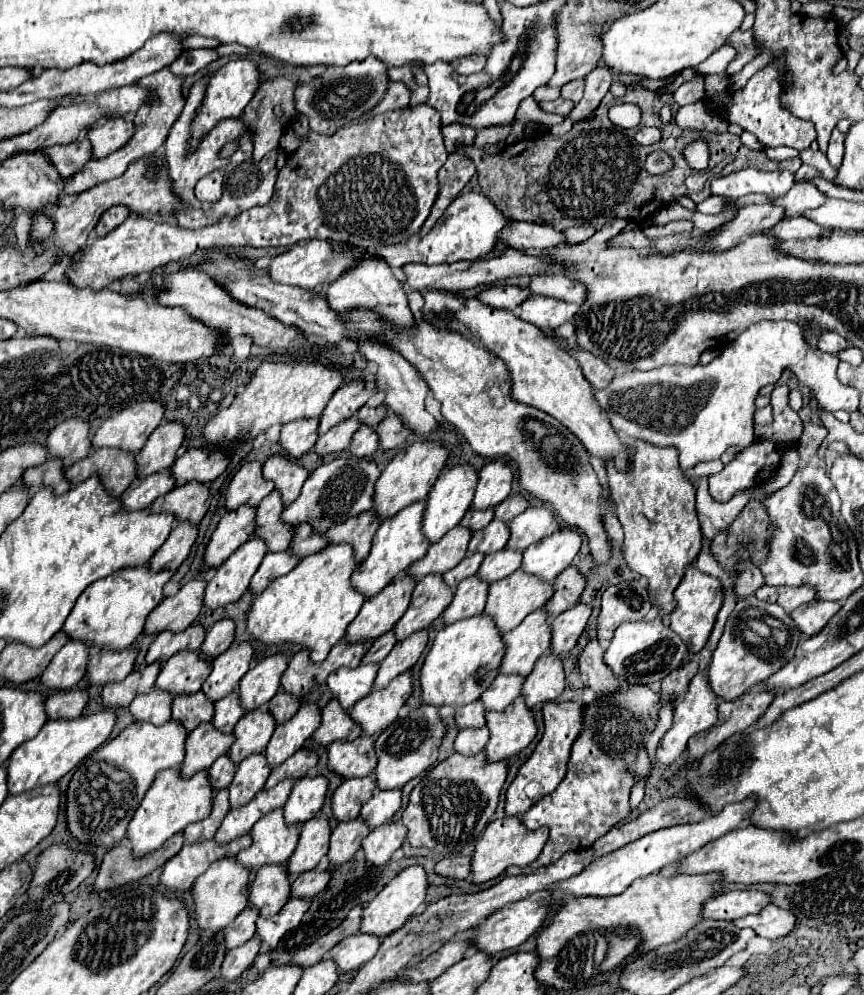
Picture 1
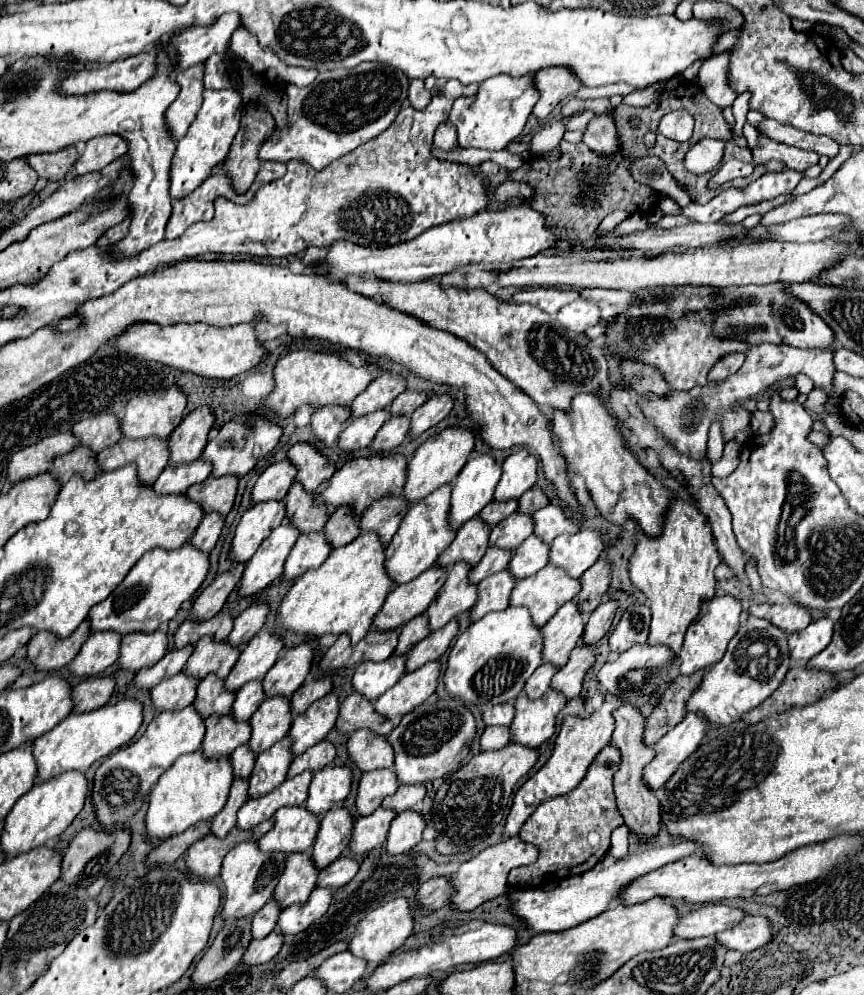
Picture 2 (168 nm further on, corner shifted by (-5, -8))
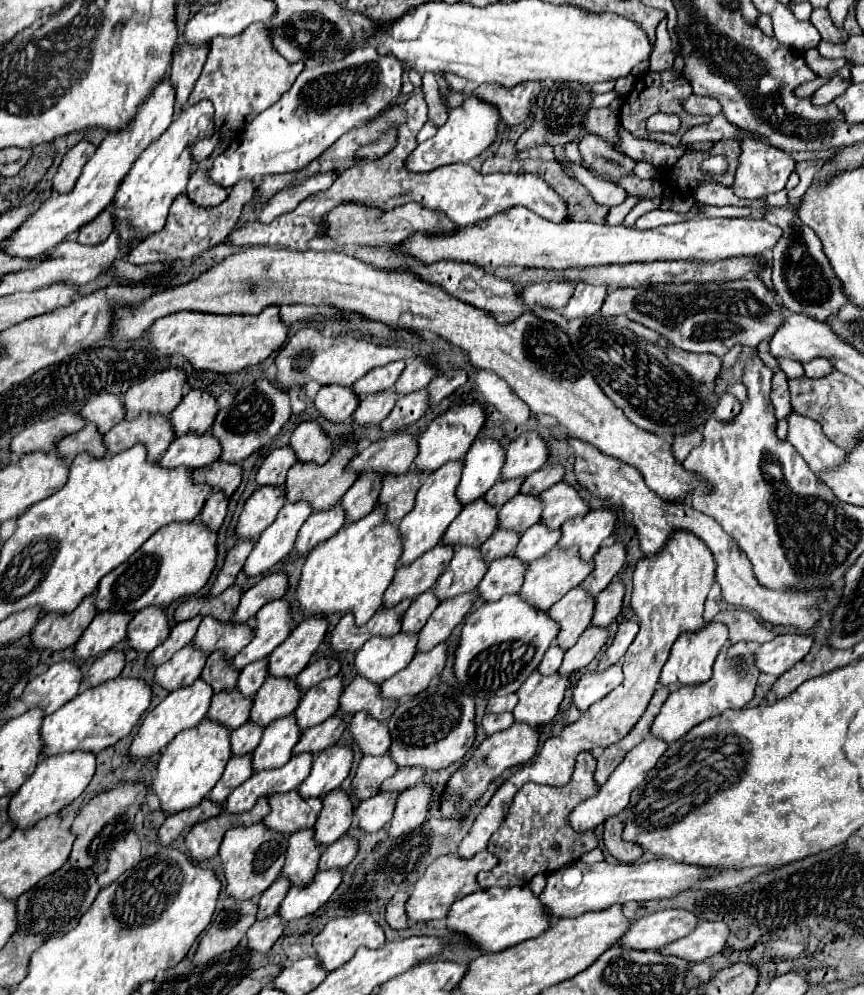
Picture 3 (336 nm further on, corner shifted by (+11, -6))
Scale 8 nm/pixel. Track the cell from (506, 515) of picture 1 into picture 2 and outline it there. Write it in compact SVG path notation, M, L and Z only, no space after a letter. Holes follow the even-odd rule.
M530 488L522 498L520 498L520 506L518 506L518 512L524 512L524 514L534 514L536 510L540 510L544 504L548 504L548 496L542 488Z

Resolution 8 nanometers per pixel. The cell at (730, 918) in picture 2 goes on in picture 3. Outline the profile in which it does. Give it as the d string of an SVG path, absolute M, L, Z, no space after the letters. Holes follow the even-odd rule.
M660 910L632 924L620 946L636 950L660 950L678 938L688 936L700 918L690 910Z

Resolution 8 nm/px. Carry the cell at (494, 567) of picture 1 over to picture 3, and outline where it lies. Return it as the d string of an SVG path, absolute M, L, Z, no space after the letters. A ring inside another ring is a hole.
M534 524L520 536L514 556L524 564L530 564L532 560L538 560L540 556L548 554L556 546L558 538L560 538L560 530L548 530L544 528L544 524Z

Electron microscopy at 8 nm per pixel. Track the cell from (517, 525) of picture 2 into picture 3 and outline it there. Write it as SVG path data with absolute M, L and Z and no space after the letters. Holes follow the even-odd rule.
M516 494L498 512L498 528L514 530L518 534L526 532L526 528L534 526L538 520L540 520L540 504L536 504L536 496Z

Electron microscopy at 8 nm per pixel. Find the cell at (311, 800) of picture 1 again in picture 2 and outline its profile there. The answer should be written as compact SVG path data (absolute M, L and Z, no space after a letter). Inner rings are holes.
M332 764L314 774L306 808L316 816L324 816L328 810L342 806L342 802L350 794L350 786L352 786L352 770L348 766Z

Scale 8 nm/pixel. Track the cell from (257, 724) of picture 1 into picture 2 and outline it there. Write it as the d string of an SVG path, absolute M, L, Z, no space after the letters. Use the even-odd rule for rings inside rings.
M272 696L266 698L260 708L250 718L252 724L252 738L248 746L260 754L272 744L276 744L284 734L288 734L292 724L292 708L288 706L286 696Z

